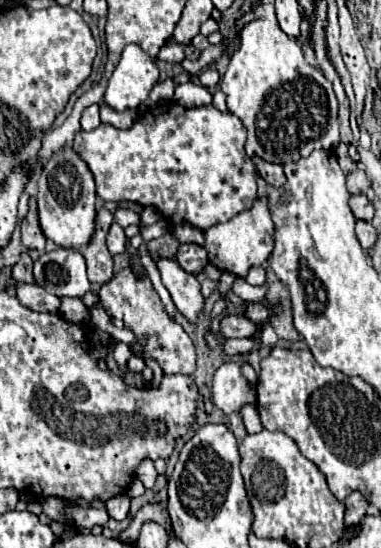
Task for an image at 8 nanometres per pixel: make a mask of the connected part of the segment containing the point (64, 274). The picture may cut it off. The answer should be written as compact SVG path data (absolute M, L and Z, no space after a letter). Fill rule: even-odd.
M59 247L35 261L35 283L57 297L83 297L91 289L85 255L79 249Z

